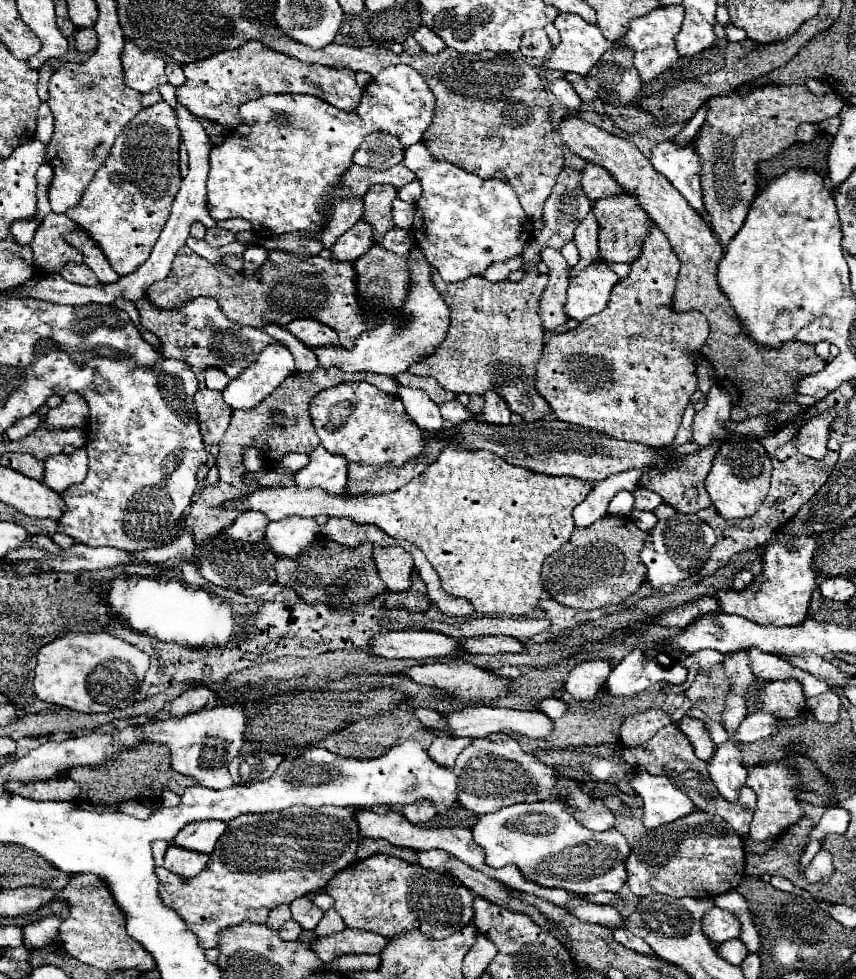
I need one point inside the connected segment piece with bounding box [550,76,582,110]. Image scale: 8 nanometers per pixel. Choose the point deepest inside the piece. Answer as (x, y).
(561, 88)

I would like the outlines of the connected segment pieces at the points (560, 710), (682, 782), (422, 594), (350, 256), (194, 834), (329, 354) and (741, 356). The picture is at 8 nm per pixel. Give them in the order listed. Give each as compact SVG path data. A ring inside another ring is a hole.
M546 698L546 700L538 702L536 710L546 714L550 720L558 720L566 712L566 704L562 700L556 700L556 698Z
M670 724L670 726L662 728L654 738L650 738L642 746L634 746L634 748L626 746L624 752L622 752L622 758L624 758L624 762L630 762L636 770L646 770L650 774L664 774L664 776L668 776L670 782L678 790L682 790L696 804L696 808L700 808L702 812L712 812L712 814L722 816L726 822L732 824L732 828L742 838L748 836L750 822L752 822L754 808L756 808L756 794L750 792L748 786L744 786L736 804L724 802L724 798L714 790L714 784L710 784L710 776L706 774L706 768L708 768L706 762L696 758L690 740L686 738L686 734L682 734L682 730L678 730L676 724Z
M412 572L412 586L404 592L386 592L386 606L388 608L398 608L406 606L412 614L422 612L430 606L430 598L426 592L426 584L418 576L418 572Z
M358 222L358 226L350 228L346 234L342 234L338 238L338 242L334 242L334 246L330 248L332 252L332 260L340 260L340 262L354 262L358 260L358 256L366 254L366 250L372 246L372 230L370 226L366 226L366 222Z
M220 820L192 822L190 826L184 826L172 842L186 848L186 850L210 854L224 830L226 830L226 822L220 822Z
M414 244L410 248L406 268L410 274L408 296L402 302L402 306L398 308L398 318L386 320L380 326L376 326L374 330L362 332L354 340L352 348L344 348L340 344L310 348L316 354L320 368L338 366L344 372L368 372L370 370L376 374L396 376L400 372L406 372L408 366L412 366L414 362L420 362L422 358L434 354L434 350L440 346L440 342L448 334L450 308L446 306L444 298L440 296L440 292L436 290L436 286L432 282L432 270L430 270L430 264L426 262L426 256L420 246Z
M568 116L560 124L560 140L580 158L606 168L614 180L624 188L624 192L638 198L640 206L650 214L654 224L666 234L674 254L682 262L680 274L676 280L676 290L672 296L672 308L676 312L696 310L706 316L710 324L708 340L702 348L702 356L710 360L716 372L716 384L726 388L732 396L732 418L746 420L750 416L758 416L762 412L774 416L776 422L788 422L796 412L800 412L798 404L780 404L776 396L780 394L796 394L794 382L802 374L814 374L826 366L824 358L814 352L812 344L804 342L786 342L780 348L758 346L738 322L736 312L732 310L730 300L720 290L716 274L718 262L724 256L722 246L718 244L712 228L704 222L704 218L694 212L694 208L684 200L684 196L662 176L658 174L648 158L636 148L634 142L626 138L612 136L602 132L594 124L582 122L578 116Z

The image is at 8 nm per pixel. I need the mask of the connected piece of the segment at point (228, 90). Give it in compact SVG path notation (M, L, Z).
M248 42L242 48L224 50L210 58L184 64L182 70L186 74L186 82L176 88L178 104L182 104L196 116L222 124L228 130L234 130L242 124L238 108L244 102L256 100L264 94L310 94L344 112L354 110L364 94L350 70L336 70L328 66L298 62L296 58L274 54L274 50L258 46L258 42Z

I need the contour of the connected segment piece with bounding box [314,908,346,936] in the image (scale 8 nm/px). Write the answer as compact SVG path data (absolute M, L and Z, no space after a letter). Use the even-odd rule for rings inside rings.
M326 910L320 924L314 928L314 934L322 934L322 936L330 936L330 934L336 934L336 932L342 932L346 926L340 918L340 914L336 914L336 910Z

